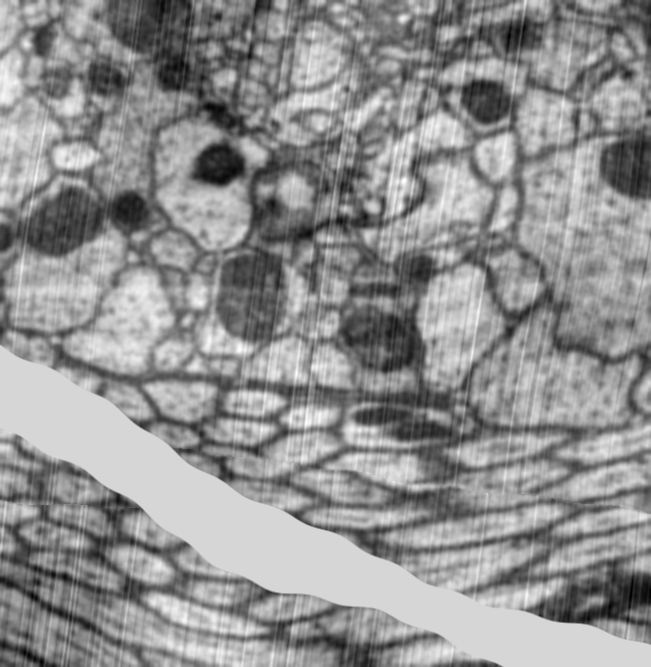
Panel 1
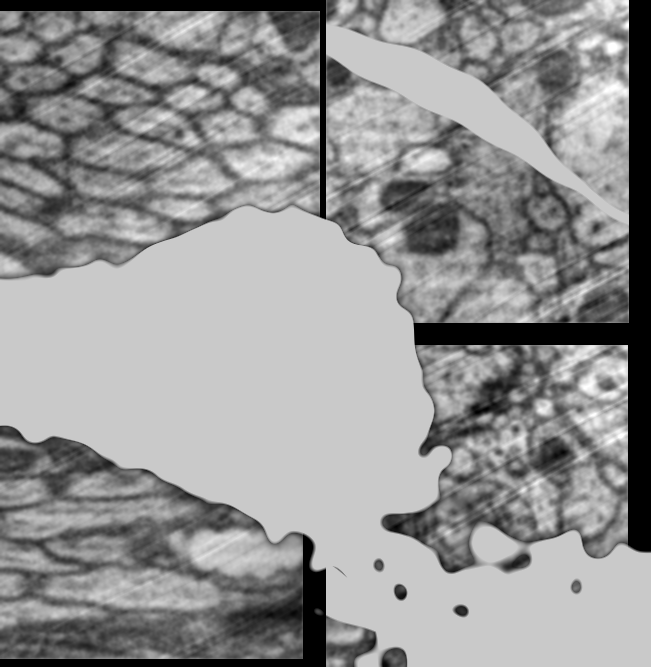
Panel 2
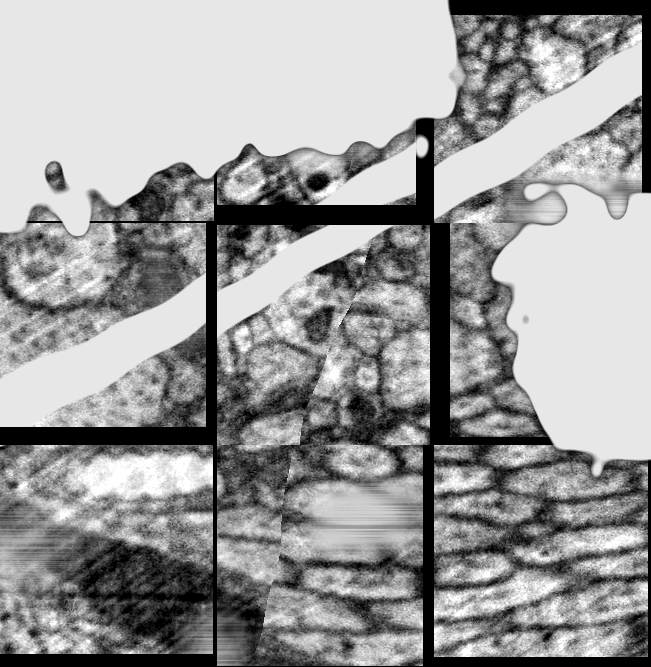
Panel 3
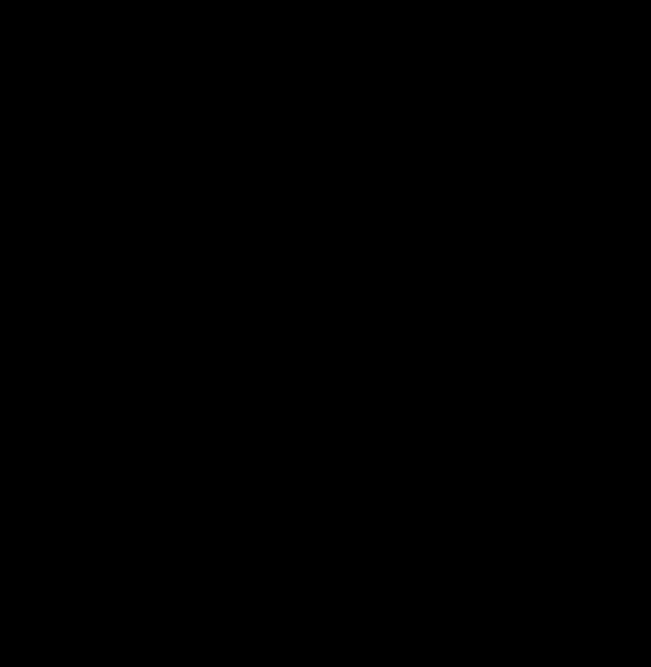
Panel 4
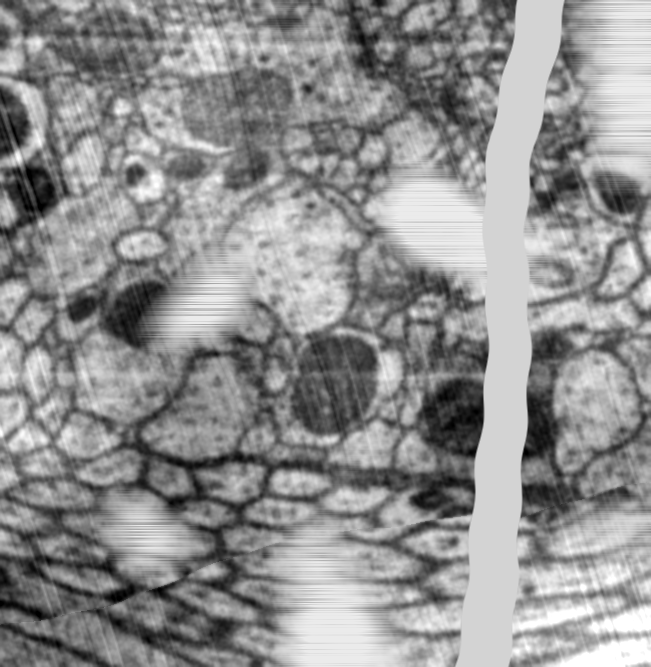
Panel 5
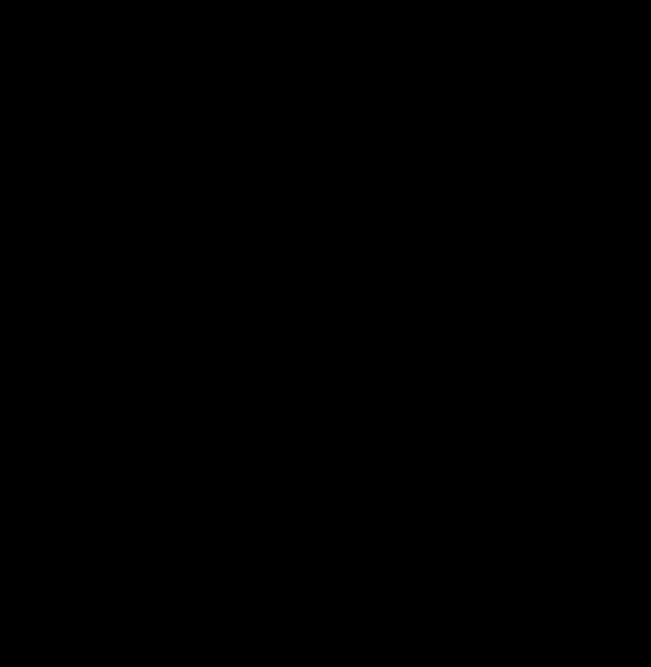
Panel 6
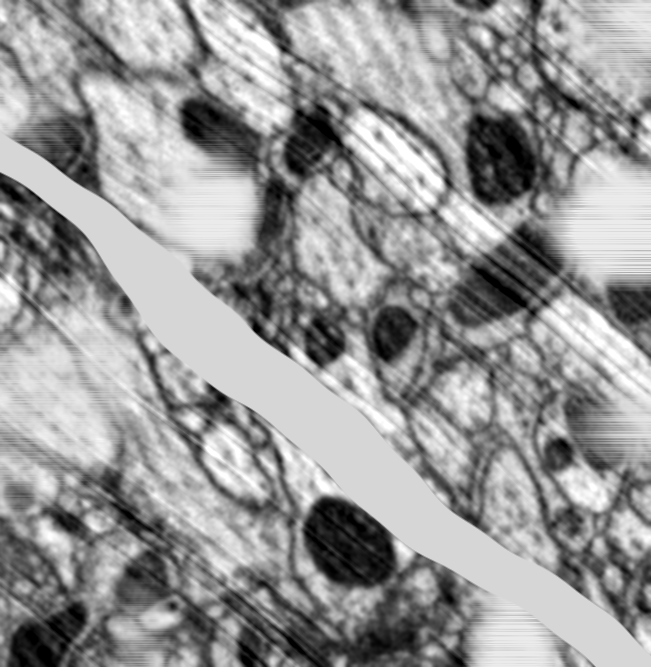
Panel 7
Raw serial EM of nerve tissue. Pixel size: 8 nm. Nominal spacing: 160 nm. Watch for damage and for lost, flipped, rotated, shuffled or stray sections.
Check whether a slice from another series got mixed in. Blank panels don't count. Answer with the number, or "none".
7

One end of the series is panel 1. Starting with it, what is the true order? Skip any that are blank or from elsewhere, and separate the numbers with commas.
1, 5, 2, 3

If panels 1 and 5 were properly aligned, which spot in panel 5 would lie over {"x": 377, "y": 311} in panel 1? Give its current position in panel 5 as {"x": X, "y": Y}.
{"x": 468, "y": 389}

